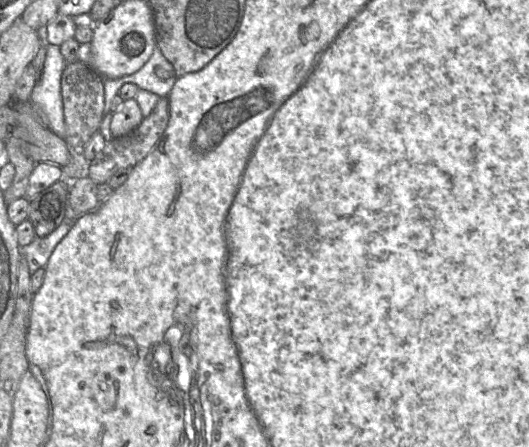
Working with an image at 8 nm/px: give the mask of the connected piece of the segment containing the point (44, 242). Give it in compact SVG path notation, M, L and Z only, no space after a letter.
M64 219L60 226L46 237L36 237L32 243L21 247L21 256L26 259L31 275L38 269L45 268L56 246L69 233L72 226L73 222Z

